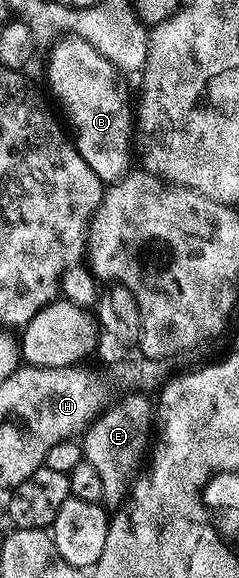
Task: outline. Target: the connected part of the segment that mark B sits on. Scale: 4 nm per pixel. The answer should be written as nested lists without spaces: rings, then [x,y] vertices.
[[[61,37],[49,55],[49,91],[57,98],[59,106],[69,118],[68,126],[73,126],[71,138],[77,145],[77,152],[91,165],[102,184],[120,183],[130,174],[135,163],[135,107],[129,103],[129,95],[121,88],[122,76],[113,63],[99,53],[99,49],[86,39],[78,37]]]

